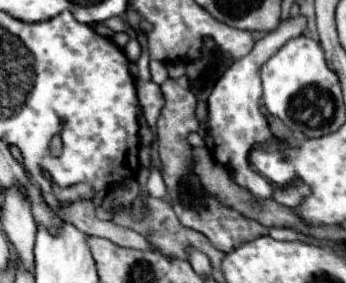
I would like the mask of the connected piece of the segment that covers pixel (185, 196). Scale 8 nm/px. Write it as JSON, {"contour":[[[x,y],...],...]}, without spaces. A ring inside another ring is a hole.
{"contour":[[[166,79],[162,85],[162,93],[166,97],[166,105],[156,121],[156,137],[158,137],[158,153],[162,159],[162,177],[168,189],[170,205],[174,213],[178,215],[180,223],[204,233],[210,243],[224,251],[230,253],[234,247],[238,247],[244,241],[256,239],[260,235],[268,235],[268,227],[260,225],[254,219],[248,219],[234,211],[232,207],[222,205],[212,193],[204,191],[204,185],[200,183],[198,175],[194,173],[194,159],[192,159],[192,145],[188,143],[188,133],[198,131],[198,119],[196,119],[196,95],[190,89],[180,87],[174,79]]]}

